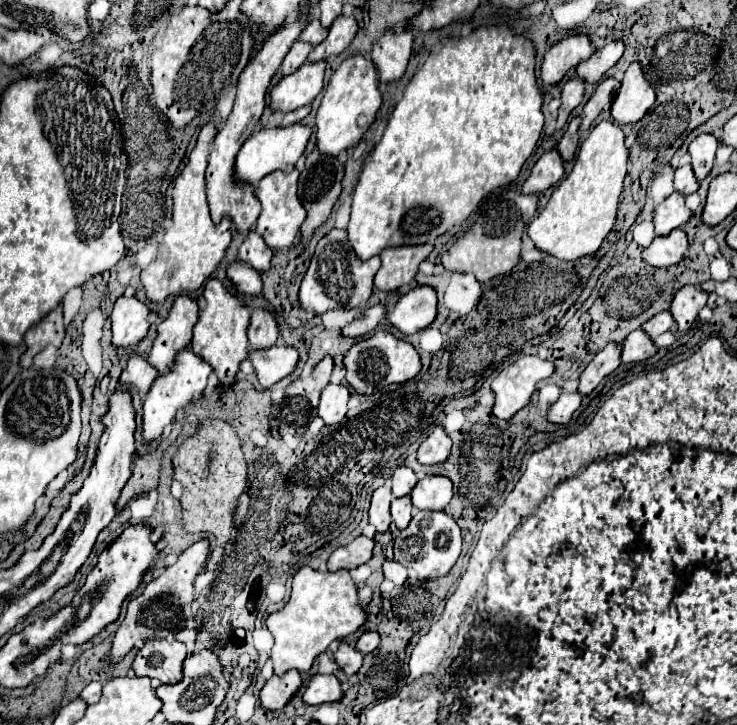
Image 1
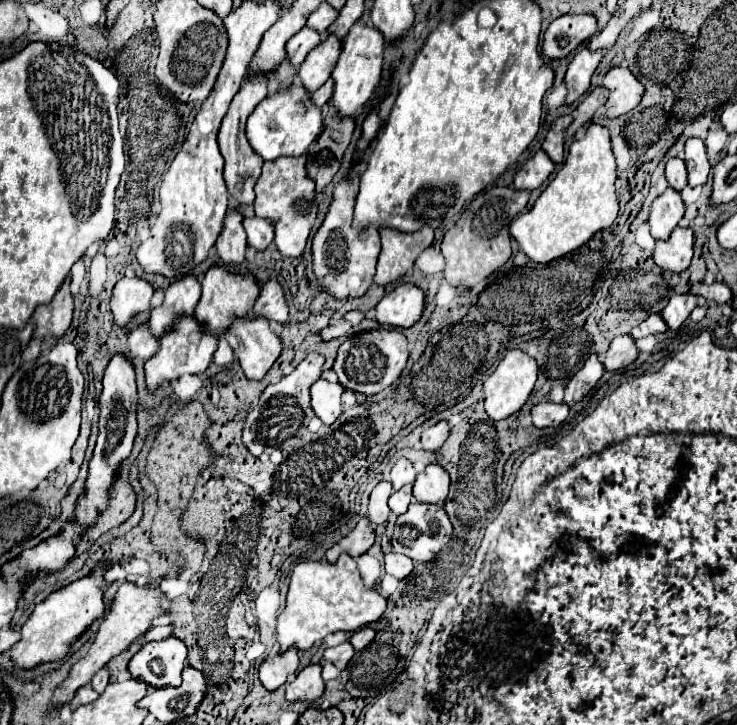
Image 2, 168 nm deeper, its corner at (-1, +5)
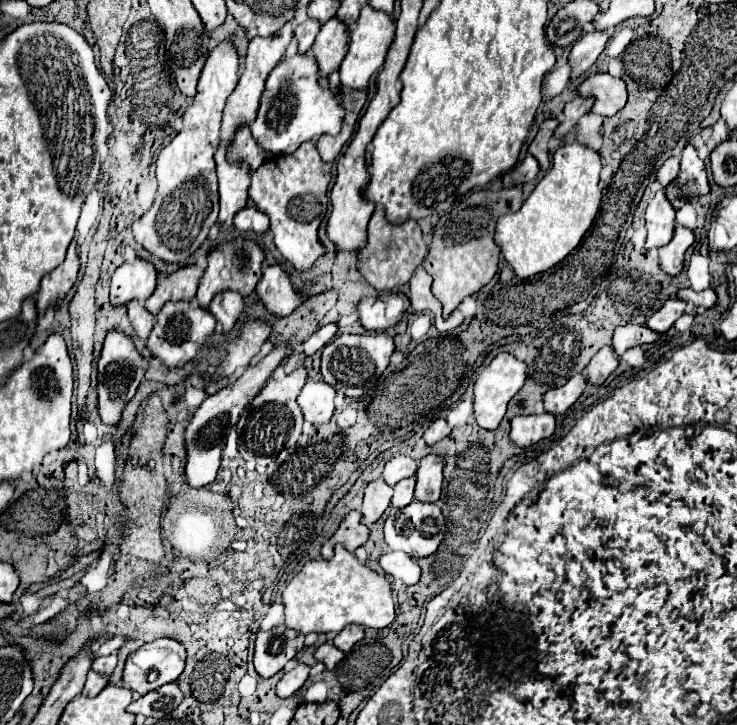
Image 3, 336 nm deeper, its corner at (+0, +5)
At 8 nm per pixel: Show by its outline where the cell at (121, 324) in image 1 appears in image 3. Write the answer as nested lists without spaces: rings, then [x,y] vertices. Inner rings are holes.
[[[140,258],[132,262],[124,262],[112,274],[110,304],[118,308],[130,300],[144,302],[146,298],[152,296],[154,288],[156,288],[156,270],[150,262]]]

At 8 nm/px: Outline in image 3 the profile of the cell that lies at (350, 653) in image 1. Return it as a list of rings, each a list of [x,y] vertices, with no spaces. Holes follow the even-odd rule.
[[[326,642],[326,644],[322,644],[322,646],[316,650],[314,658],[316,658],[316,660],[320,660],[320,662],[324,662],[328,670],[334,670],[334,668],[336,668],[336,664],[344,658],[344,652],[342,652],[342,650],[338,650],[332,642]]]

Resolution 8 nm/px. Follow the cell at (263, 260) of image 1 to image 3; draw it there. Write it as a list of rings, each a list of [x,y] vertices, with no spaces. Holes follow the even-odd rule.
[[[246,206],[240,210],[240,214],[236,214],[234,228],[238,232],[254,232],[254,234],[262,236],[270,230],[270,222],[268,222],[266,214],[262,214],[254,206]]]

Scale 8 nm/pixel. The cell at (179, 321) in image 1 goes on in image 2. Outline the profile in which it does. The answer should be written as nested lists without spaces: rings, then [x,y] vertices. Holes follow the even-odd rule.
[[[185,276],[181,280],[175,280],[165,290],[165,300],[161,306],[151,310],[149,328],[155,336],[165,334],[165,328],[173,322],[177,314],[193,316],[193,310],[201,296],[201,284],[195,276]]]

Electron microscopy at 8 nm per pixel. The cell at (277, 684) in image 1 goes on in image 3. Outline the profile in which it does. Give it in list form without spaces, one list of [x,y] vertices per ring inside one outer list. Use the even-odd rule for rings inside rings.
[[[278,626],[270,632],[256,634],[254,666],[262,678],[272,678],[302,650],[304,636],[296,636],[292,630]]]

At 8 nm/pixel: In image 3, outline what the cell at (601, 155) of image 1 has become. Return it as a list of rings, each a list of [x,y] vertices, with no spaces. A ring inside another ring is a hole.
[[[580,142],[564,144],[554,152],[550,170],[536,184],[534,192],[528,196],[522,208],[498,220],[494,236],[496,244],[500,244],[502,256],[514,268],[518,278],[530,278],[532,274],[546,272],[580,244],[600,212],[600,170],[600,152]]]

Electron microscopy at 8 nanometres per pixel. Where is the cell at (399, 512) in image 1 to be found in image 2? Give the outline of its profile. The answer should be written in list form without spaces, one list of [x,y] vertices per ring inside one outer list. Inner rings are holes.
[[[405,484],[401,490],[393,492],[389,498],[389,508],[393,514],[403,514],[411,504],[411,486]]]

